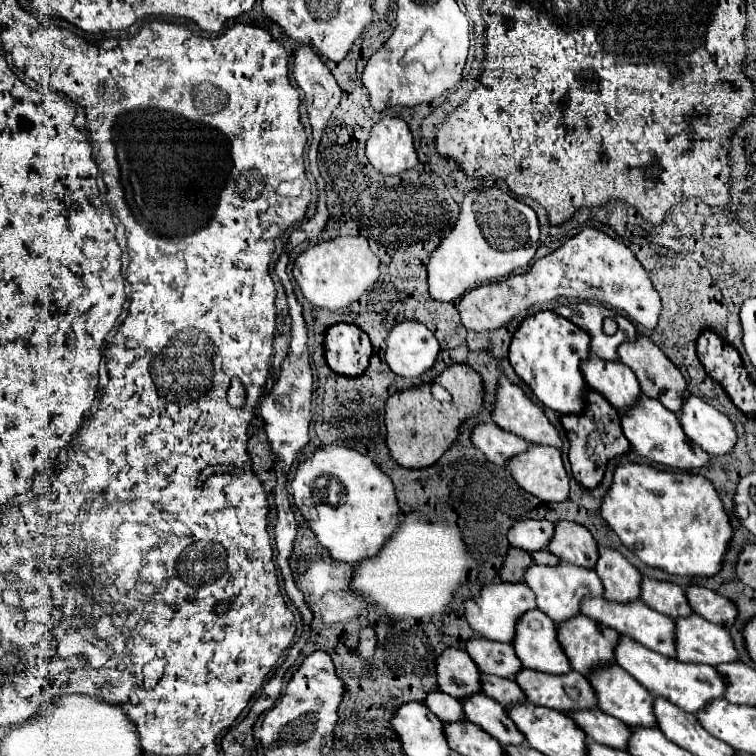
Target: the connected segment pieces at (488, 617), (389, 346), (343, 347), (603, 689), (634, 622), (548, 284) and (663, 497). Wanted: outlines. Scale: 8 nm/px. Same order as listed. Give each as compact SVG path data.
M490 583L490 585L482 587L480 595L468 599L464 603L464 607L466 607L466 619L478 635L482 635L484 639L490 639L490 641L498 641L498 643L514 643L516 625L526 611L536 609L536 597L534 597L534 593L530 593L528 585L524 585L524 583L518 583L518 585Z
M418 321L394 325L386 339L386 361L390 369L406 379L416 379L434 367L440 343L434 333Z
M336 323L326 331L324 349L326 363L346 377L362 375L374 353L370 337L358 325L348 323Z
M620 665L606 669L606 673L598 673L598 677L590 677L590 683L594 683L594 691L598 693L598 707L604 713L624 721L628 727L656 727L652 709L654 697L650 695L650 691L638 685L638 681L634 681L634 677L630 677L630 673L626 673Z
M590 597L590 601L582 601L582 615L618 631L620 635L626 635L626 637L642 643L644 647L648 647L656 653L662 653L670 659L676 659L676 625L674 625L674 619L650 609L640 599L634 603L628 603L628 605L618 605L614 601Z
M586 227L570 241L566 241L560 249L538 259L526 273L472 289L458 303L458 311L466 329L496 331L506 327L512 319L524 315L528 307L554 301L556 297L612 305L646 329L654 329L658 325L662 309L660 295L636 255L610 235Z
M620 463L616 467L614 483L602 501L600 515L606 519L610 529L620 537L620 541L628 549L632 549L642 563L680 577L718 575L724 567L724 557L734 537L734 527L722 505L722 499L708 479L688 473L666 473L650 465L638 463Z

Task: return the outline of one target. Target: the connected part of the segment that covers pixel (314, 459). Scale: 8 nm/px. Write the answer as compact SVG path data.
M322 447L310 459L302 461L298 465L296 477L292 479L292 495L298 509L308 519L310 529L316 533L318 541L332 553L334 559L352 565L360 563L366 557L374 557L374 553L378 553L378 549L398 529L400 523L400 509L390 477L368 455L362 455L348 447Z

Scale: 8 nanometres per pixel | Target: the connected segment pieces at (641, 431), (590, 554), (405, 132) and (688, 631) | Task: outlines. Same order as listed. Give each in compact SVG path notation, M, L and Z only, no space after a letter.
M642 395L640 403L634 409L622 413L622 431L630 441L632 449L652 463L660 463L674 469L678 467L682 471L692 471L704 467L710 459L698 445L694 445L694 441L690 441L690 437L686 437L686 433L682 433L682 425L676 419L676 415L668 411L662 403L652 401L646 395Z
M562 521L556 525L554 541L550 541L550 551L572 565L594 569L598 561L598 543L590 531L578 523Z
M398 117L378 121L366 141L366 157L382 175L400 175L418 165L412 133Z
M704 617L678 619L678 659L684 663L734 663L740 661L740 653L734 647L730 633Z

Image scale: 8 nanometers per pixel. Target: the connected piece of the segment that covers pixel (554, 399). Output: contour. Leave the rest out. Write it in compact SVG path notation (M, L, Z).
M542 311L524 319L510 345L510 363L520 379L546 407L562 415L580 415L586 409L586 381L580 363L588 357L590 335L554 311Z

